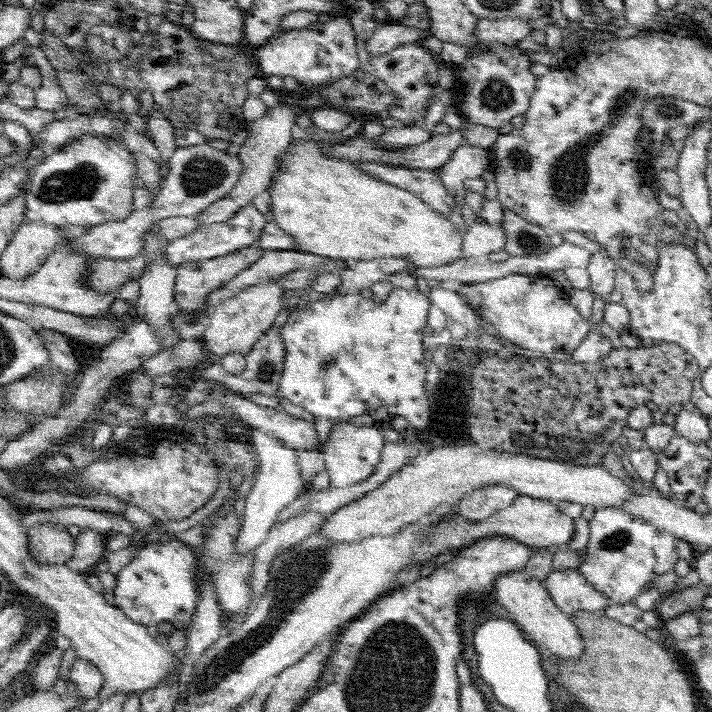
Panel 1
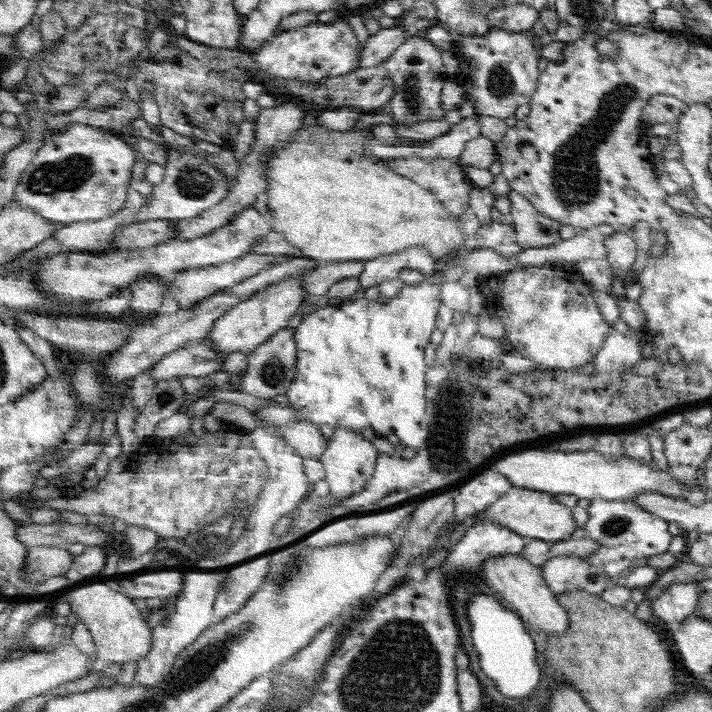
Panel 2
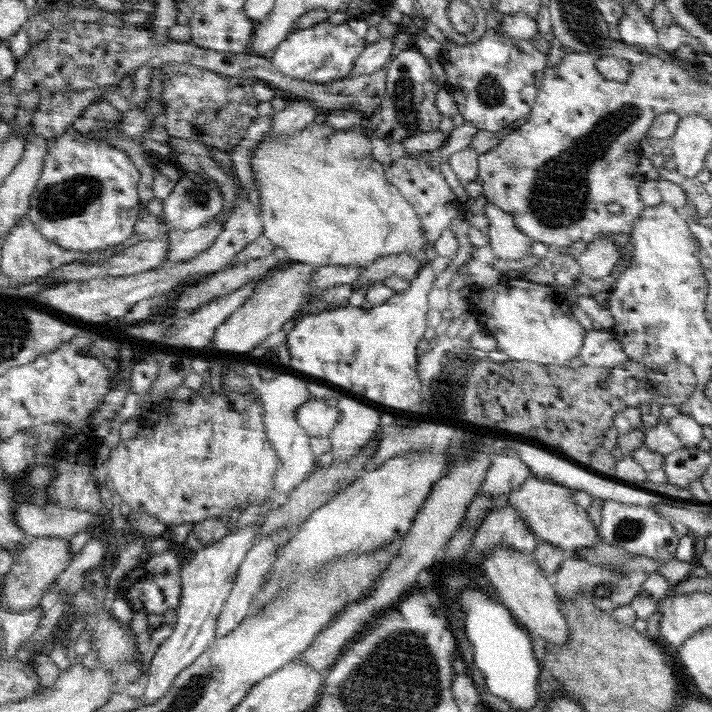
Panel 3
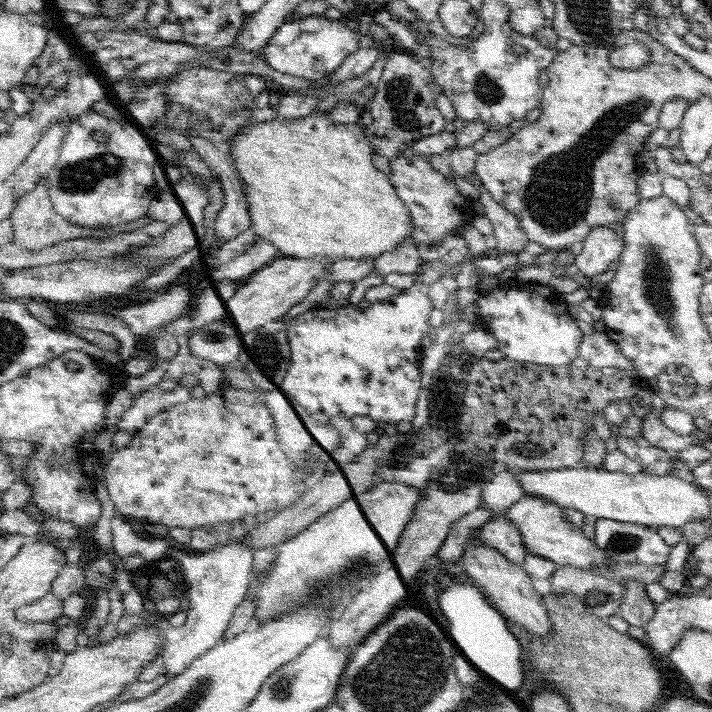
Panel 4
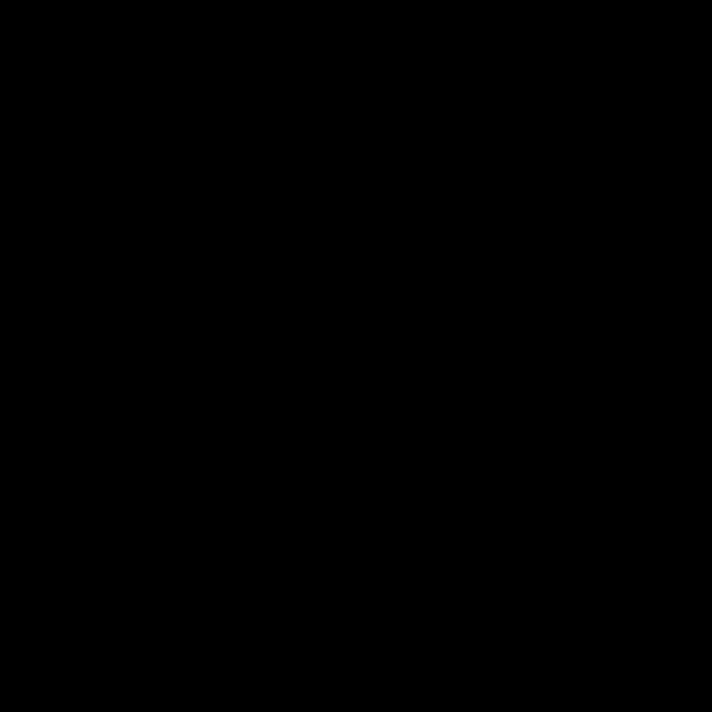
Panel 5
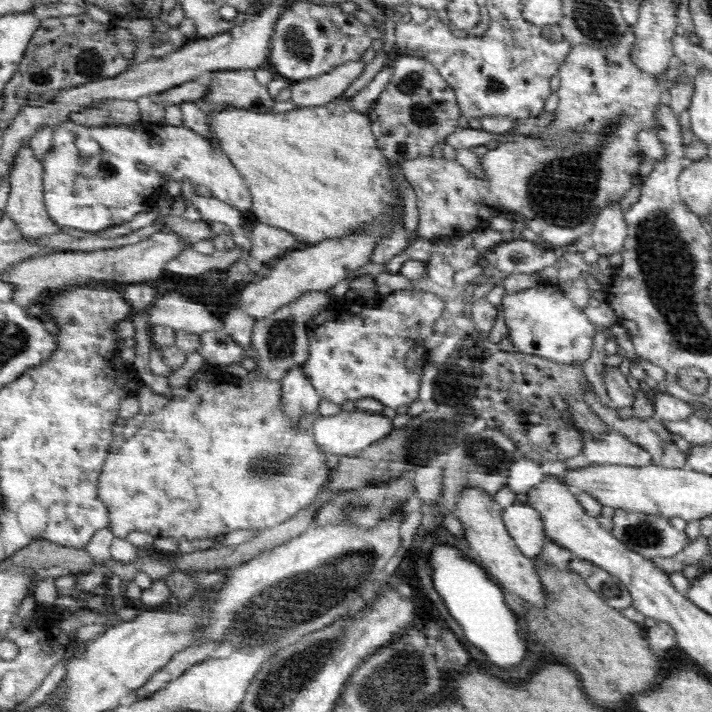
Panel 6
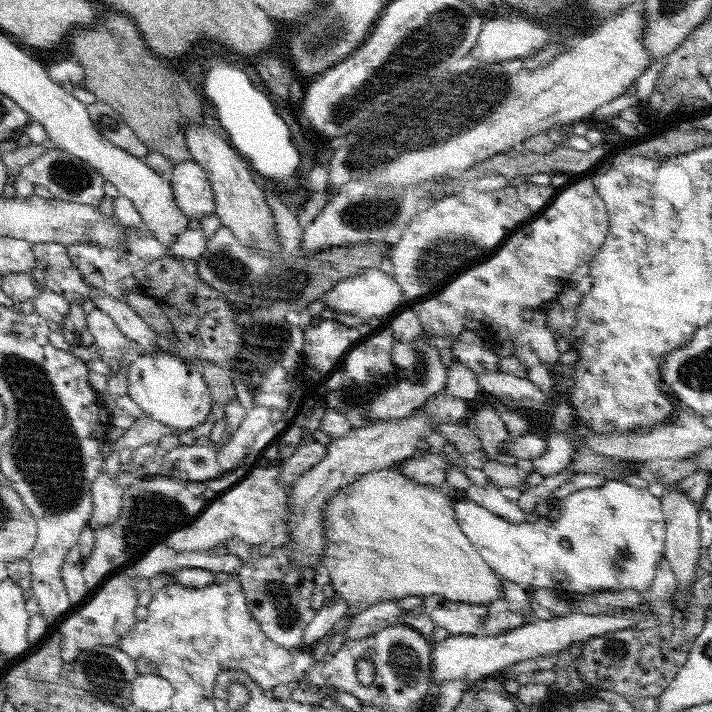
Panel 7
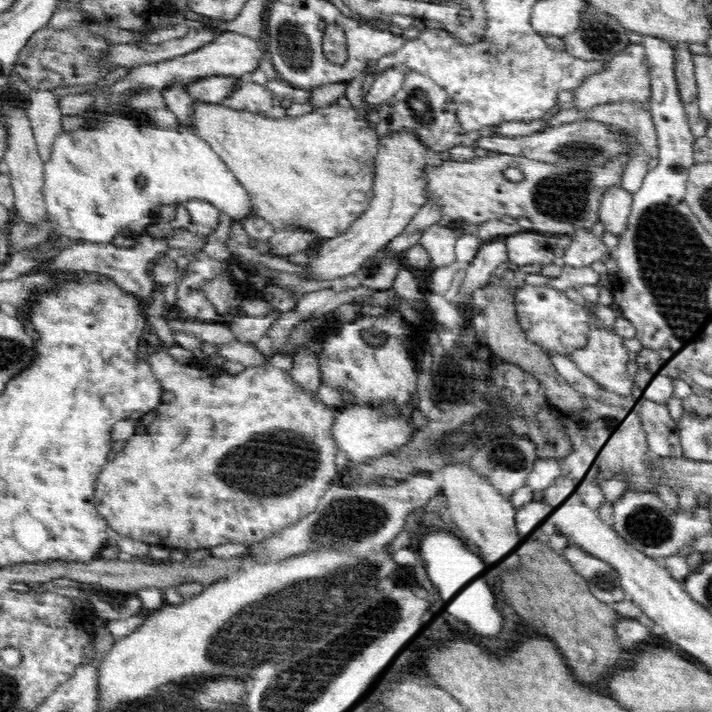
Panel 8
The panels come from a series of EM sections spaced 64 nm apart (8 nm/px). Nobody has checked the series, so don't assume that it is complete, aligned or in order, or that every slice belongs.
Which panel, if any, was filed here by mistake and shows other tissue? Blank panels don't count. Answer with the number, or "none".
none

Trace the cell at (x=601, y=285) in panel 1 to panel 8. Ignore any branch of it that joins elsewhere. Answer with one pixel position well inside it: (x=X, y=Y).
(x=614, y=213)

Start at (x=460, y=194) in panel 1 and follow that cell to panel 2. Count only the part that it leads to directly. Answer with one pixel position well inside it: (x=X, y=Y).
(x=480, y=153)

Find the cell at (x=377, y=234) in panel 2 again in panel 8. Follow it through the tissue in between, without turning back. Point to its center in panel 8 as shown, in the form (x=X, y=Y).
(x=317, y=172)

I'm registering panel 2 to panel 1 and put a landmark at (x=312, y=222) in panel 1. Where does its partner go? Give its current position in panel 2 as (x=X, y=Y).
(x=321, y=226)

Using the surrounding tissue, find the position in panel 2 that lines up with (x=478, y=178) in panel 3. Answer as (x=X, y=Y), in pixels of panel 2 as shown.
(x=495, y=163)

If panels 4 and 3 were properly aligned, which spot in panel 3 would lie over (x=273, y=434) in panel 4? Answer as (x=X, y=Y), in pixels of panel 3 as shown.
(x=272, y=424)

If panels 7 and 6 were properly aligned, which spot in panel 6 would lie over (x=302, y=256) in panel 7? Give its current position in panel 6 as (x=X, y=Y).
(x=420, y=465)

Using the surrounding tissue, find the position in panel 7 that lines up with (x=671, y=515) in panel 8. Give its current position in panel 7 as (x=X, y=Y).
(x=43, y=185)

